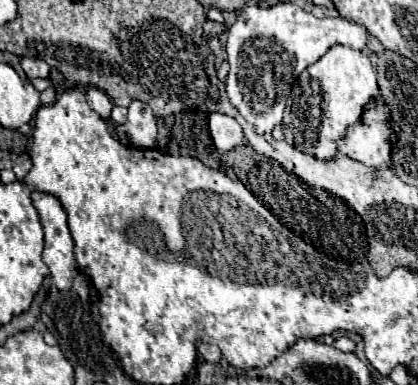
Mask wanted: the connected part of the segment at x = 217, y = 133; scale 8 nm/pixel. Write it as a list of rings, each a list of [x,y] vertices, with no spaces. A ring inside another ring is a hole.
[[[210,114],[208,126],[218,152],[230,152],[244,142],[242,126],[226,114]]]

